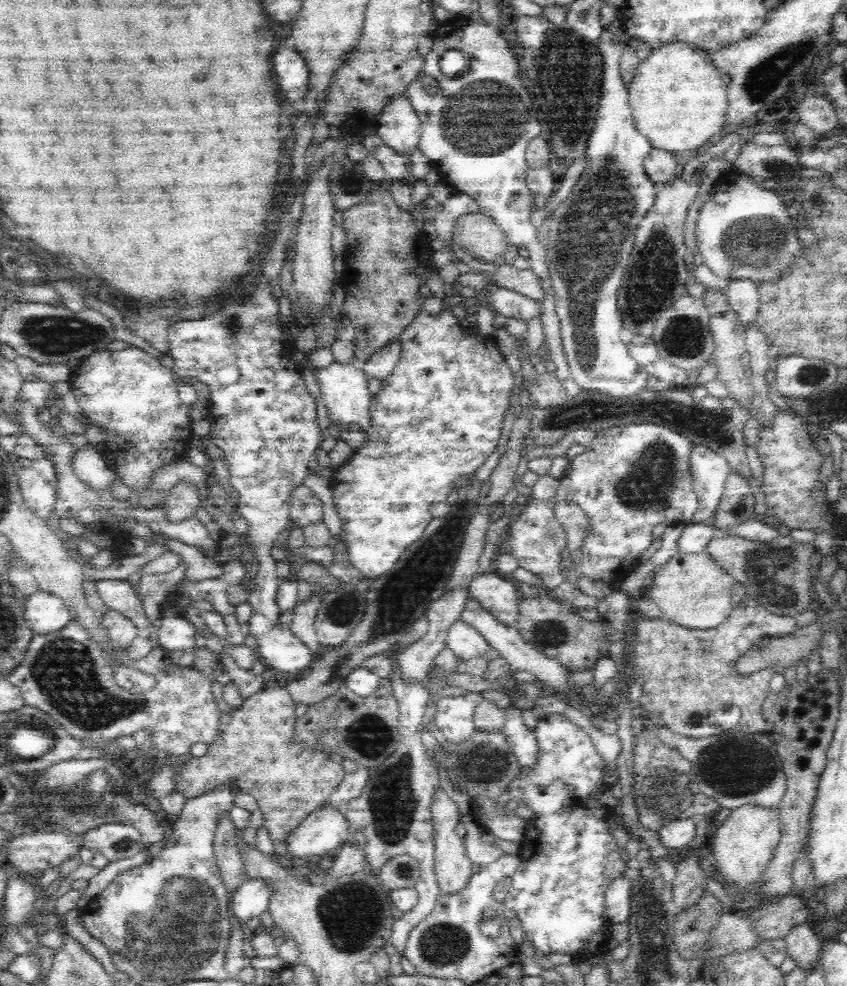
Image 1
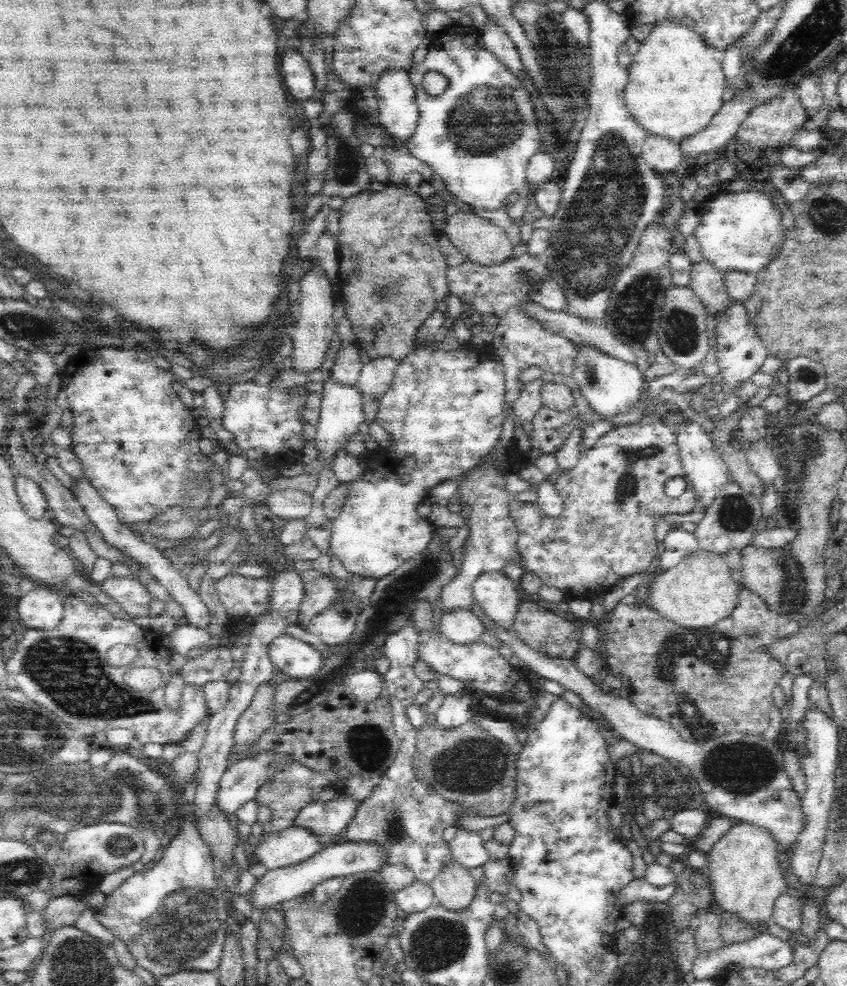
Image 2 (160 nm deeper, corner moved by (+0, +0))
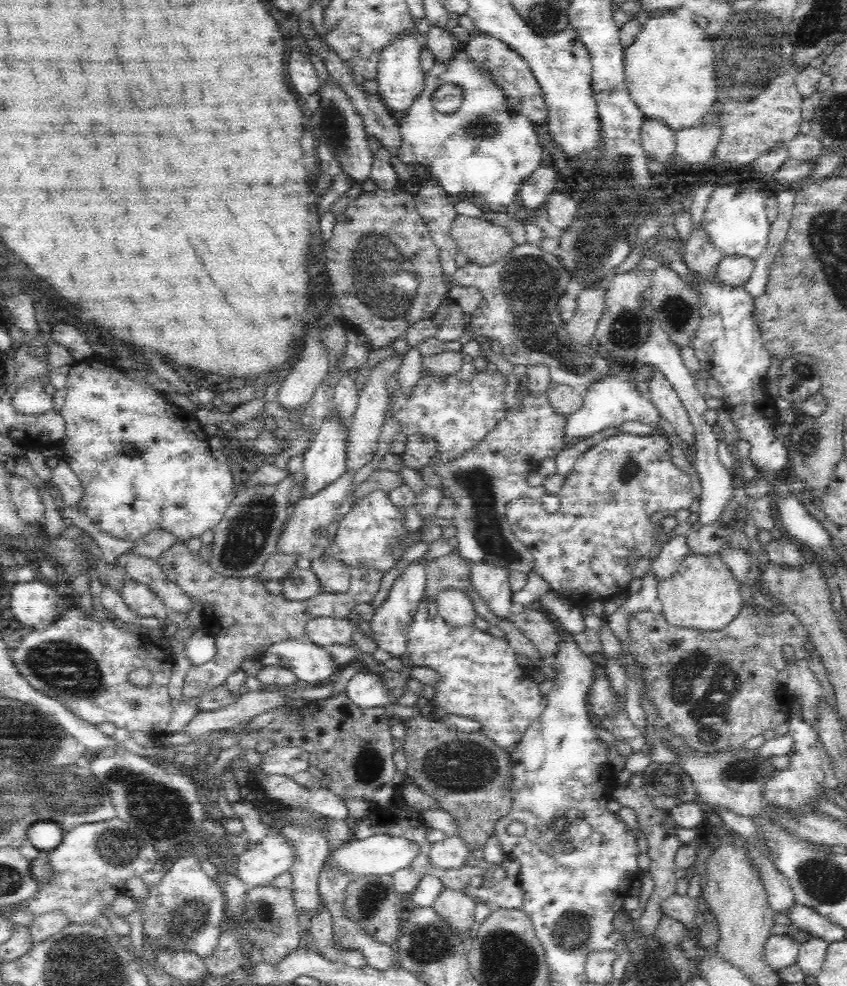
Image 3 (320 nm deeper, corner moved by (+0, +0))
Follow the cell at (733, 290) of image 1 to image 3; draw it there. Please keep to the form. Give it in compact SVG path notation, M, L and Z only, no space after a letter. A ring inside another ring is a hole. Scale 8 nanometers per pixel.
M735 254L723 255L716 268L716 276L730 286L745 285L752 276L755 267L755 259L749 256L736 256Z

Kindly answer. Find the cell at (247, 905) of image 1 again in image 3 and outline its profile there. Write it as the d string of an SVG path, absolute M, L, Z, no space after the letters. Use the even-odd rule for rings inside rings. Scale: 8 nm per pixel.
M374 835L368 839L359 840L344 846L342 850L334 853L330 858L330 865L343 871L348 871L354 876L362 875L394 875L400 870L409 868L414 864L414 860L420 856L420 844L403 837Z

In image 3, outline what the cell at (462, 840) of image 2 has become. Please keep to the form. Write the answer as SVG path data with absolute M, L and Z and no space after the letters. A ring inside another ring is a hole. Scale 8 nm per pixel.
M456 837L436 842L428 851L430 865L435 870L457 870L464 867L468 853L463 841Z

